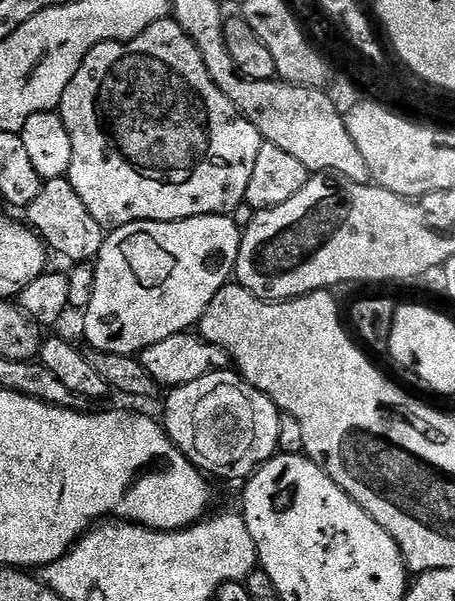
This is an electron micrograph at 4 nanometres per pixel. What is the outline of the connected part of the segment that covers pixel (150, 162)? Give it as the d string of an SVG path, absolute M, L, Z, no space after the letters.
M173 18L157 20L148 26L148 30L144 30L131 40L105 40L103 44L94 47L84 58L80 70L76 70L72 82L68 82L62 95L60 115L64 126L68 126L68 138L72 138L72 162L68 173L72 190L80 194L85 208L92 213L92 218L96 218L96 222L100 222L100 226L107 230L128 226L141 220L172 222L197 216L233 213L234 208L245 201L248 182L256 163L256 153L264 142L256 126L252 126L252 122L248 122L248 118L243 116L237 106L222 93L220 86L212 82L208 66L204 66L204 58L200 56L200 50Z

